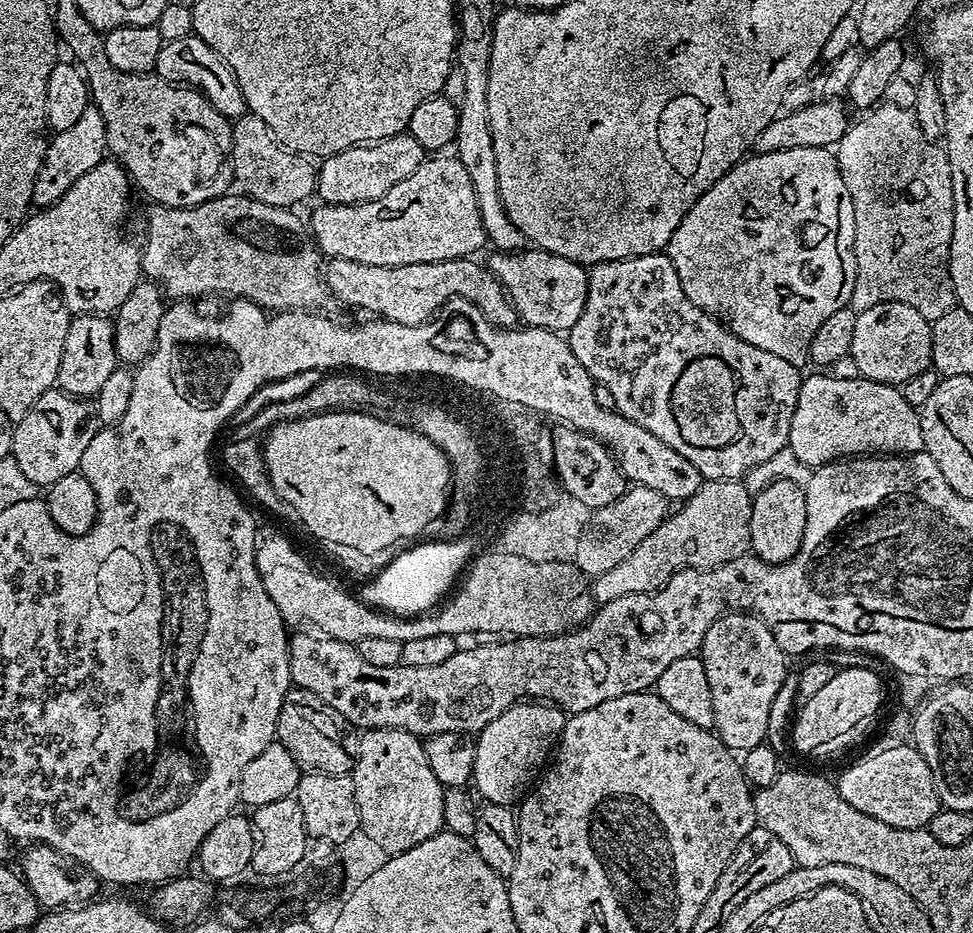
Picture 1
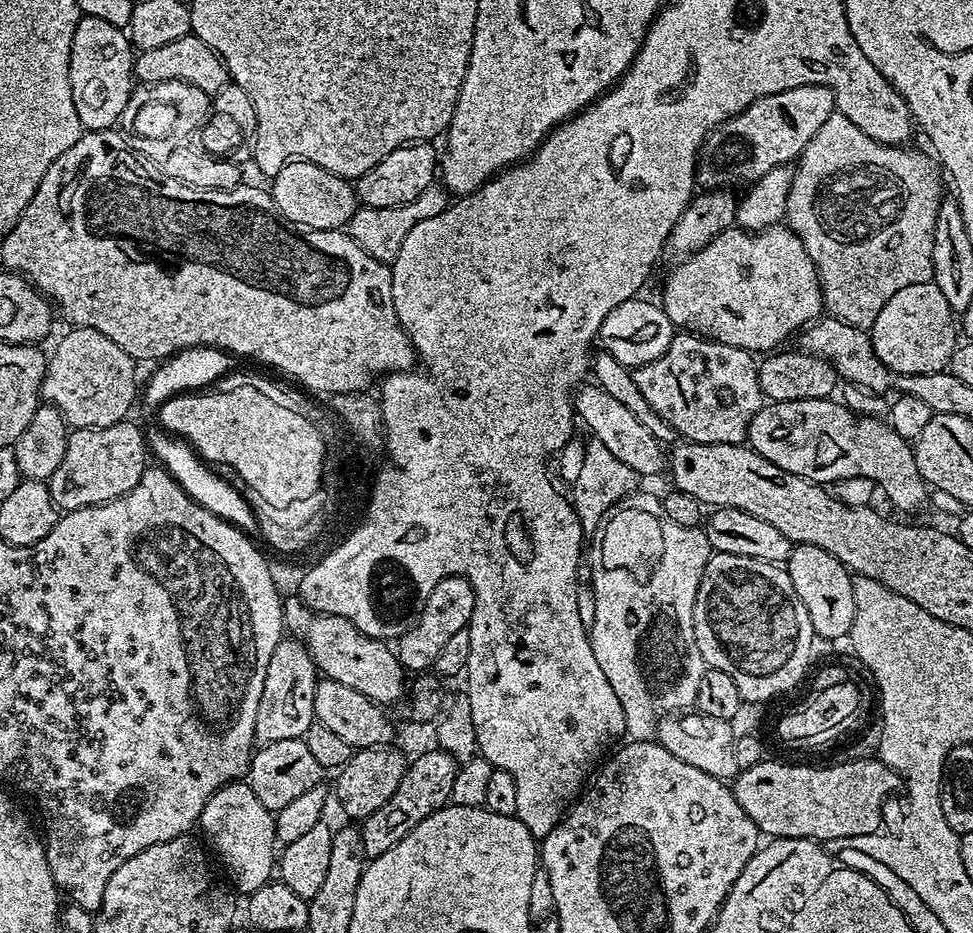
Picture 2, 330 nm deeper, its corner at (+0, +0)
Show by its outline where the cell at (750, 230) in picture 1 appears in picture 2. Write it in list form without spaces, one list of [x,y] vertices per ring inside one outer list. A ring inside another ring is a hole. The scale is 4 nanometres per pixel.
[[[739,226],[728,228],[722,234],[718,234],[706,246],[702,246],[702,250],[693,252],[690,256],[685,256],[679,261],[680,264],[668,276],[668,281],[664,284],[664,300],[662,299],[662,307],[670,318],[670,322],[677,329],[687,330],[697,336],[705,337],[709,340],[716,340],[720,344],[726,346],[738,346],[742,350],[753,354],[768,354],[773,350],[779,349],[783,340],[788,340],[797,335],[801,330],[808,327],[813,320],[821,315],[824,308],[824,294],[820,291],[820,276],[816,272],[814,262],[810,258],[810,254],[806,254],[806,246],[802,246],[799,235],[785,226],[773,226],[763,228],[758,233],[751,233]]]

